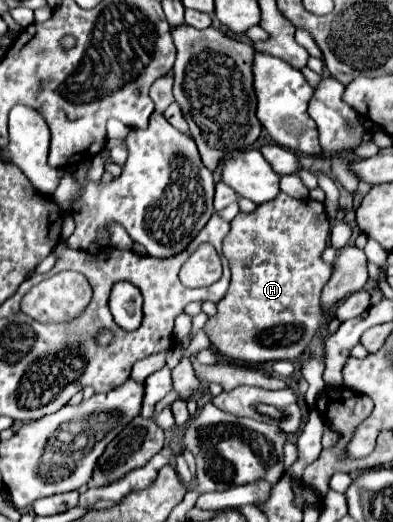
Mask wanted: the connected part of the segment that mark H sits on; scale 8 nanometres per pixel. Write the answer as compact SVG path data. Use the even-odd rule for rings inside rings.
M283 192L275 200L257 206L253 212L239 212L233 218L231 230L223 240L223 254L231 268L231 284L217 304L217 314L205 324L205 332L221 356L253 364L303 356L319 328L329 322L329 312L321 306L321 290L333 274L333 266L321 258L329 242L329 232L331 224L321 202L311 198L295 200Z

